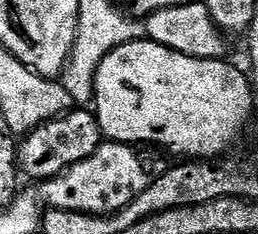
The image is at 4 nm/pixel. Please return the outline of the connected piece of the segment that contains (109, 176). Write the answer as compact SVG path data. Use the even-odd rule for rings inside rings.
M102 141L99 149L87 157L87 161L79 161L79 165L71 165L56 179L47 179L36 184L37 195L41 199L53 199L52 206L57 209L80 211L83 215L108 217L116 215L119 209L131 205L165 172L167 159L164 154L140 155L136 146L128 143Z

